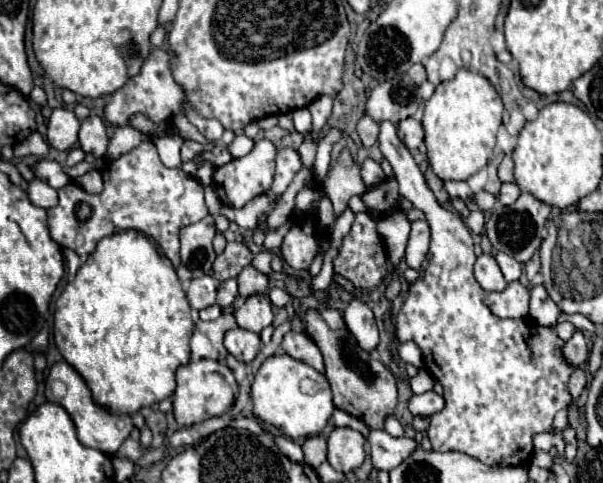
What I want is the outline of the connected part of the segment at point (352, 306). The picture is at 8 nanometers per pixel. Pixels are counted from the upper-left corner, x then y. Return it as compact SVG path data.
M334 275L334 281L338 287L346 289L352 295L352 301L348 303L348 307L342 313L348 331L354 335L354 339L358 341L358 345L364 351L368 351L368 353L374 351L378 347L378 327L374 323L374 315L372 315L370 307L358 299L358 295L356 295L358 291L352 287L352 283L348 279Z

